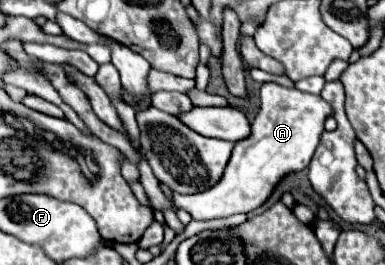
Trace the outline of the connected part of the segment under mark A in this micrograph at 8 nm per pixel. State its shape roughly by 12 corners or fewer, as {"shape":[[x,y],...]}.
{"shape":[[263,83],[219,185],[173,205],[195,221],[257,209],[309,165],[333,111]]}

